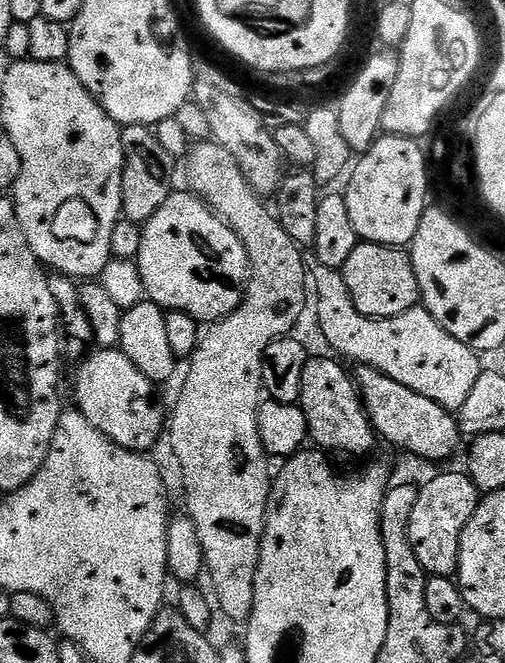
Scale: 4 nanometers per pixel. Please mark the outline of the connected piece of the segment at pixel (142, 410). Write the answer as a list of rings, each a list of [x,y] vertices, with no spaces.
[[[116,348],[93,351],[93,356],[85,355],[76,372],[75,407],[79,408],[86,418],[106,438],[131,452],[147,453],[166,432],[166,412],[152,397],[154,385],[151,380],[126,358],[126,354]]]

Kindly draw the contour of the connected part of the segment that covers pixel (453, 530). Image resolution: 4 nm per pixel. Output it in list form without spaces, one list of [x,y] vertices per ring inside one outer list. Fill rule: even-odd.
[[[441,470],[434,482],[420,488],[418,503],[410,517],[410,546],[414,546],[414,555],[422,562],[428,576],[457,575],[460,567],[460,539],[466,522],[480,505],[482,493],[472,481],[467,471],[448,472]]]

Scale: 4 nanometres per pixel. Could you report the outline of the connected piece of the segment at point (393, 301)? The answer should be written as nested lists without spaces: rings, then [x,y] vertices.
[[[367,242],[357,243],[354,254],[346,258],[343,269],[346,290],[350,290],[350,298],[354,306],[364,316],[371,320],[381,320],[382,318],[394,318],[398,314],[406,314],[406,310],[417,307],[421,303],[420,287],[418,278],[414,274],[412,257],[404,248],[391,248],[385,244],[370,244]]]

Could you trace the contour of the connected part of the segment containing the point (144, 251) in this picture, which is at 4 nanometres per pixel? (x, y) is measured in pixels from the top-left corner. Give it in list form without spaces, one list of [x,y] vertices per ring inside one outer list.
[[[188,190],[183,191],[173,191],[172,197],[156,211],[154,218],[143,225],[141,248],[135,261],[140,267],[147,299],[168,312],[185,312],[190,314],[190,318],[211,326],[217,320],[231,316],[233,310],[244,301],[250,275],[248,255],[230,225],[225,224],[199,196]]]

